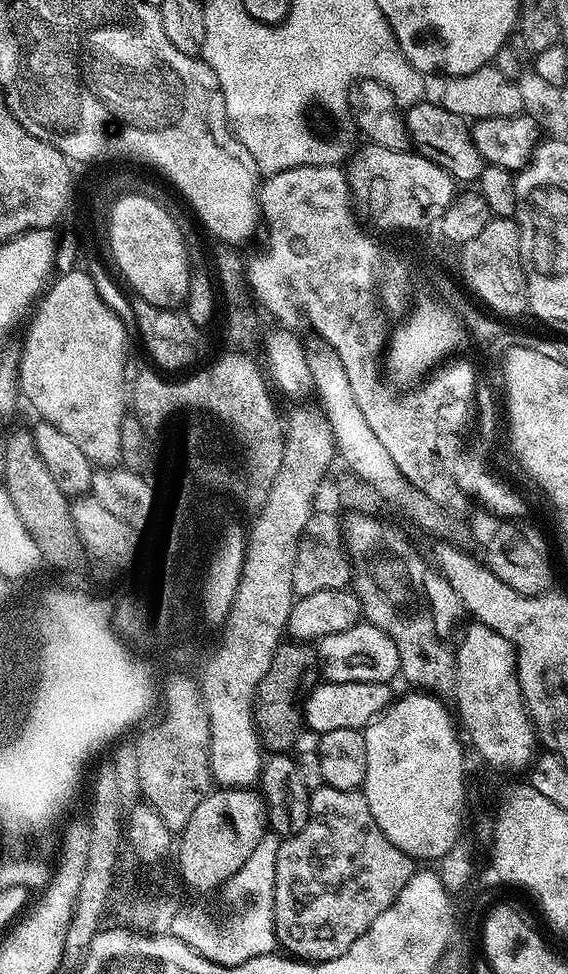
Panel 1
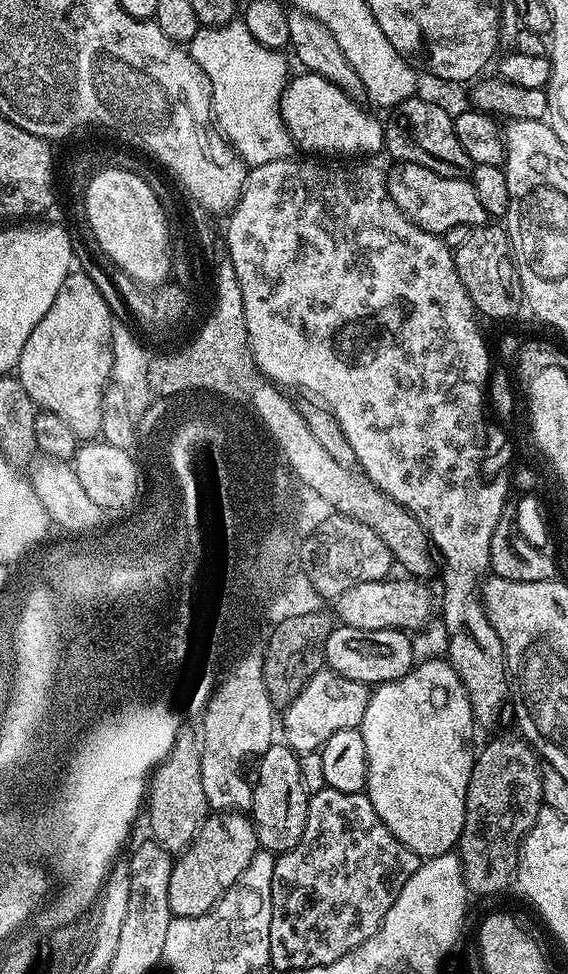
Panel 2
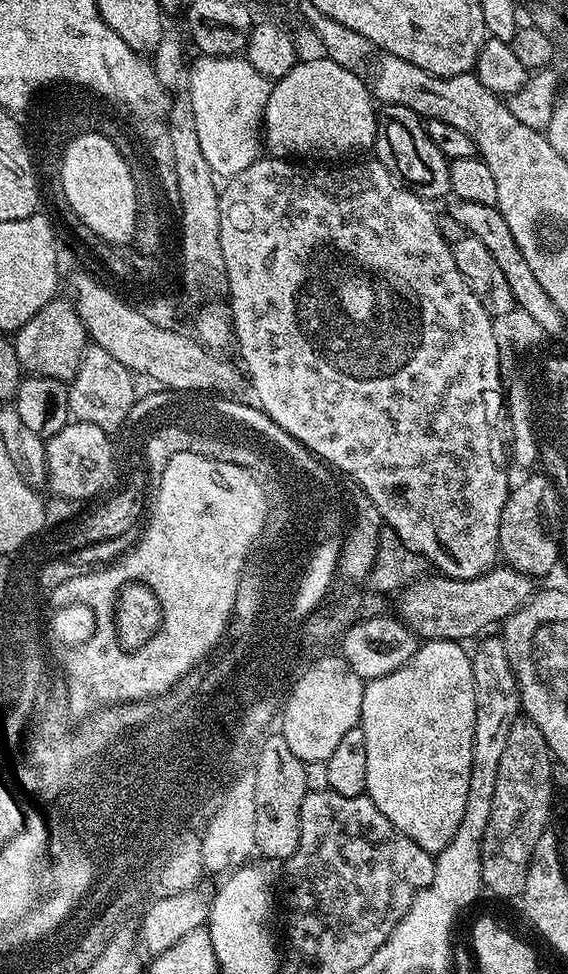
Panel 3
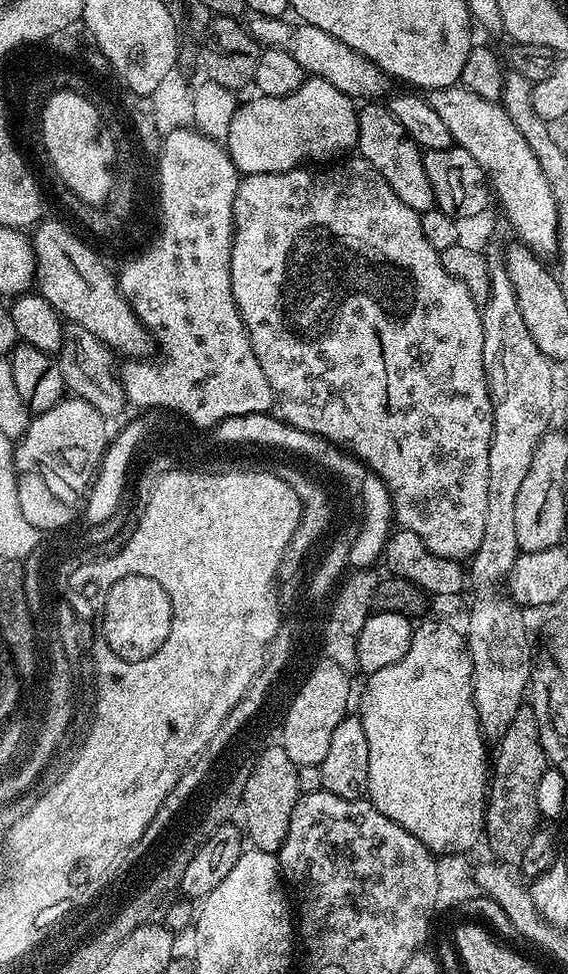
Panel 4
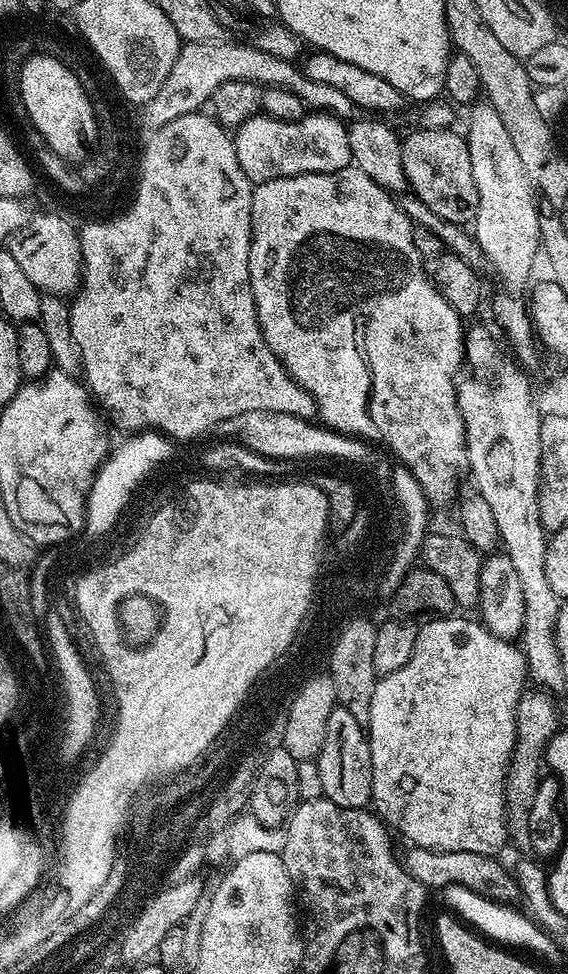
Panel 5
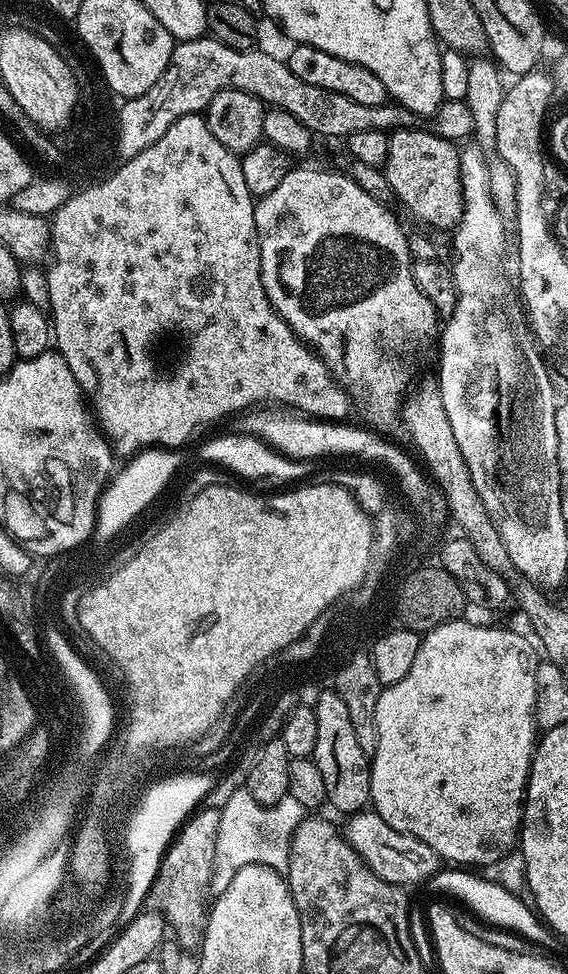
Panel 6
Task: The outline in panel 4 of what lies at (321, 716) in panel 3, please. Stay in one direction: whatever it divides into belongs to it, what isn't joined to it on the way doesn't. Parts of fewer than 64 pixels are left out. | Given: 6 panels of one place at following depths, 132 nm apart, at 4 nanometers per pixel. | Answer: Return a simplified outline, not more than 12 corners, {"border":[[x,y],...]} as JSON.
{"border":[[324,658],[287,708],[285,751],[323,762],[349,715],[349,673]]}

